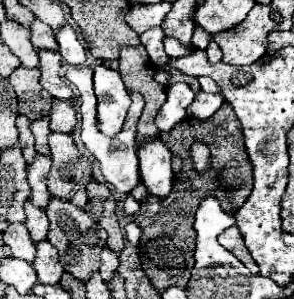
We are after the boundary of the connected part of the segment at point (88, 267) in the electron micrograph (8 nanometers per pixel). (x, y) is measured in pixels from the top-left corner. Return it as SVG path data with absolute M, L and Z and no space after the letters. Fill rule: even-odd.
M51 196L47 208L47 218L49 218L49 236L47 240L57 248L61 266L65 272L77 276L77 280L89 280L89 276L99 270L99 250L107 244L107 232L89 218L89 214L83 208L77 208L75 204L69 204L67 200Z

